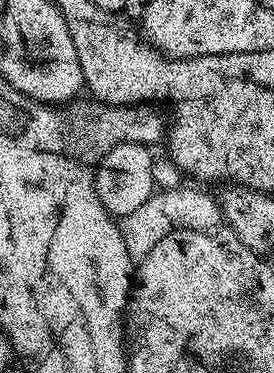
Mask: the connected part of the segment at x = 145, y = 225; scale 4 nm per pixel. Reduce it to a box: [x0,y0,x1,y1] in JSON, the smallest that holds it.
[120,187,221,259]

